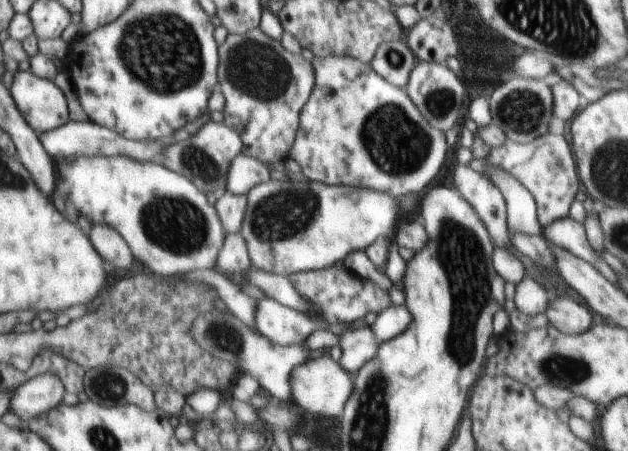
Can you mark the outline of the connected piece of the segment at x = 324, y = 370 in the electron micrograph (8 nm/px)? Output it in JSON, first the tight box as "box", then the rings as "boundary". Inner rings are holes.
{"box":[290,354,354,419],"boundary":[[[313,354],[292,371],[290,379],[290,387],[292,387],[290,403],[302,412],[308,411],[312,419],[314,415],[341,417],[344,405],[354,395],[354,377],[340,367],[338,360],[334,361],[329,356],[321,357]]]}

